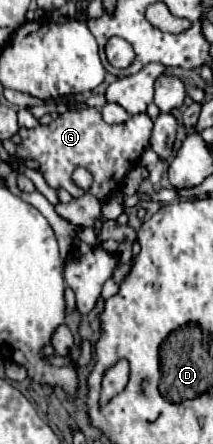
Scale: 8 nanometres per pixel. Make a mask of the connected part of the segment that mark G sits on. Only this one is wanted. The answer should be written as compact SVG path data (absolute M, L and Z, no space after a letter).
M94 107L84 111L64 111L48 125L36 125L32 129L20 127L18 135L22 141L16 145L16 155L22 161L34 159L40 165L38 171L44 175L46 183L52 189L64 187L72 197L82 197L82 191L72 183L70 175L76 167L86 167L94 177L90 193L100 201L108 201L112 195L122 191L124 177L148 147L150 131L152 119L146 113L132 115L126 123L120 125L108 125Z

